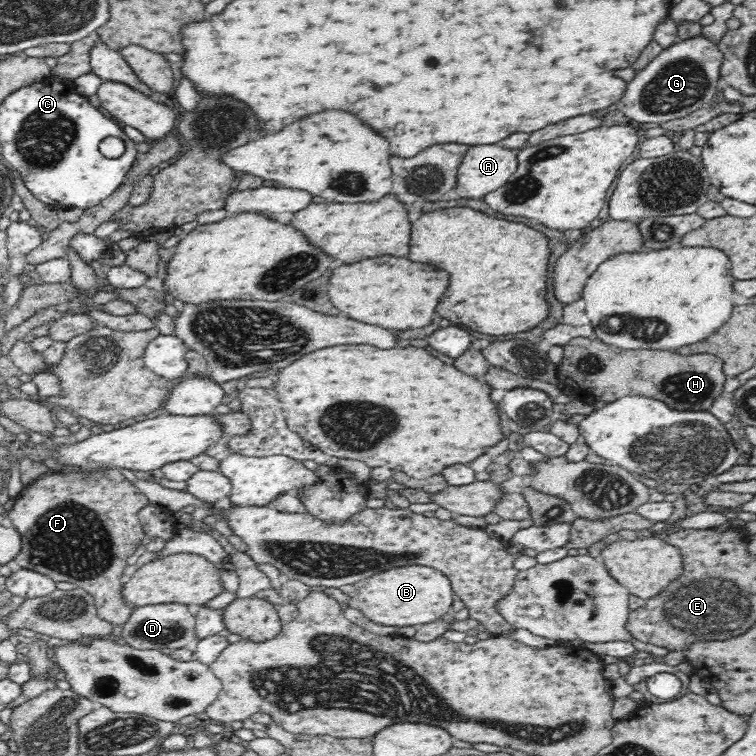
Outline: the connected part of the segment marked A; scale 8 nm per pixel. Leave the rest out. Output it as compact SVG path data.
M497 144L474 146L458 166L455 191L462 198L480 198L504 185L517 168L514 150Z

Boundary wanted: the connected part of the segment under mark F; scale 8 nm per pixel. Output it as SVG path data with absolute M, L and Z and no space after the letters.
M106 468L104 472L94 472L94 474L88 472L88 476L81 474L81 472L73 471L54 472L49 477L45 477L41 481L35 483L35 485L30 485L29 487L22 489L17 499L13 509L9 513L6 513L6 516L12 521L12 526L14 526L14 529L20 533L21 537L21 551L20 554L14 558L16 564L19 564L20 568L23 568L24 570L30 570L49 576L56 582L70 582L73 587L84 589L90 596L94 597L97 615L100 620L109 622L113 628L116 628L116 626L123 627L124 624L127 623L128 618L130 618L133 609L126 606L121 597L122 585L120 584L119 578L124 568L126 568L126 558L140 546L140 541L145 537L142 524L139 520L139 512L151 504L148 497L142 493L142 490L140 490L133 482L128 481L126 476L122 474L120 470L116 468L107 470Z

